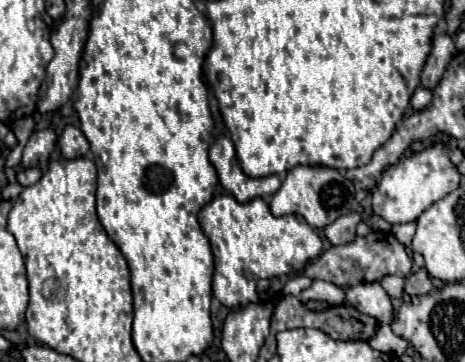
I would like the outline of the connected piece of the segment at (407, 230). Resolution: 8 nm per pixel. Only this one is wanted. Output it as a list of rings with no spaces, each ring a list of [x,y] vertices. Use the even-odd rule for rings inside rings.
[[[412,221],[412,223],[404,223],[404,225],[394,225],[392,233],[402,245],[406,245],[410,249],[412,247],[412,237],[416,233],[416,223]]]

